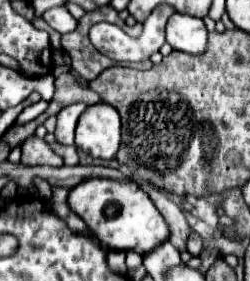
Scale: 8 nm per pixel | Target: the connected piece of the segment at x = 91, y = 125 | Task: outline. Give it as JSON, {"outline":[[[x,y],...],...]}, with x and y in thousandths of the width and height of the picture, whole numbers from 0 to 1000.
{"outline":[[[428,367],[356,374],[308,438],[300,516],[396,566],[452,566],[484,502],[484,431],[460,381]]]}

